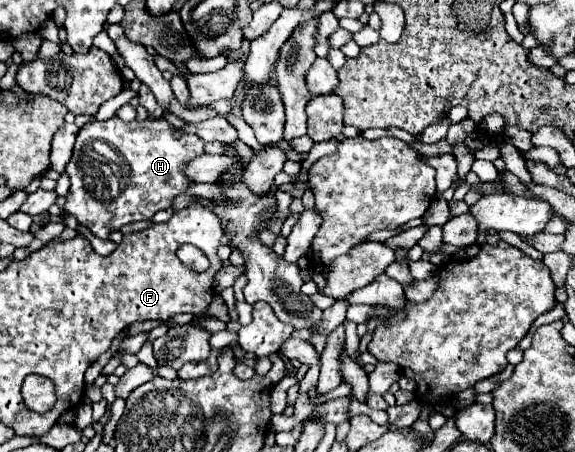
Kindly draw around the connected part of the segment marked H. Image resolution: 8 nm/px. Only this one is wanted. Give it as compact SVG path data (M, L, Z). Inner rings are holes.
M165 115L145 121L121 121L119 117L111 117L109 121L93 121L85 125L73 149L73 157L67 163L65 171L71 177L71 189L67 193L65 211L73 215L79 225L87 227L95 237L107 241L113 231L119 231L123 225L131 221L149 221L157 211L171 209L173 199L177 195L187 193L189 185L193 185L187 175L183 175L183 167L191 163L191 159L201 157L205 153L205 141L197 135L175 129Z

